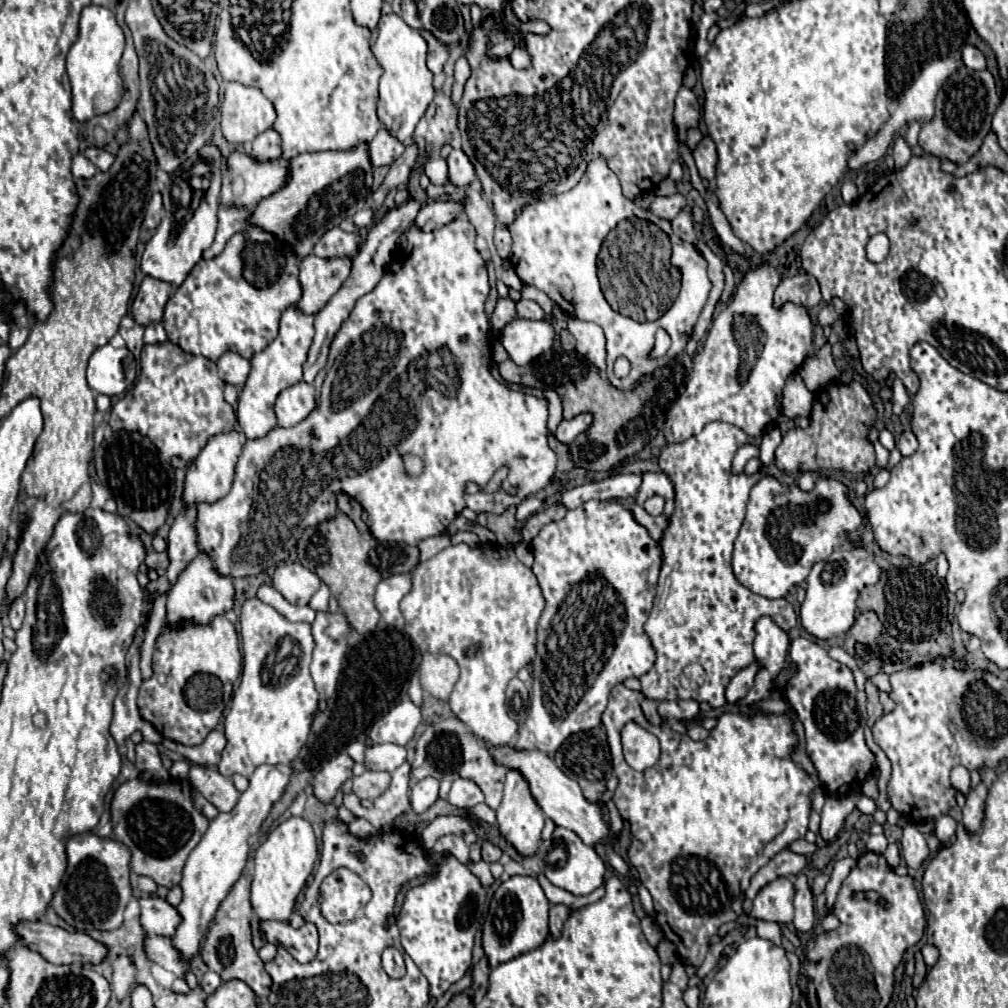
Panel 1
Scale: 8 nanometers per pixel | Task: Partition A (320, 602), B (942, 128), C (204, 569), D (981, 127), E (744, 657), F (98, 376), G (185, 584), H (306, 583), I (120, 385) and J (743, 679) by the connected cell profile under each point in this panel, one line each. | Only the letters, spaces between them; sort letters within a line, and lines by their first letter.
A
B D
C G
E
F I
H
J

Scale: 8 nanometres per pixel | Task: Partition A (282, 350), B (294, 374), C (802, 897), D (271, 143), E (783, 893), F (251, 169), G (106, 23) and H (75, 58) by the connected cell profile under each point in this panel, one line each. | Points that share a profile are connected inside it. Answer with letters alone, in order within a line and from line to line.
A B
C
D
E
F
G H

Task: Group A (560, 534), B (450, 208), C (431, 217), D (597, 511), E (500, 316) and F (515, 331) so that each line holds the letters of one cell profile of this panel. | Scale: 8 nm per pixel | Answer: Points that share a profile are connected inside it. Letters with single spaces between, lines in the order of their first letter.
A D
B C
E
F

